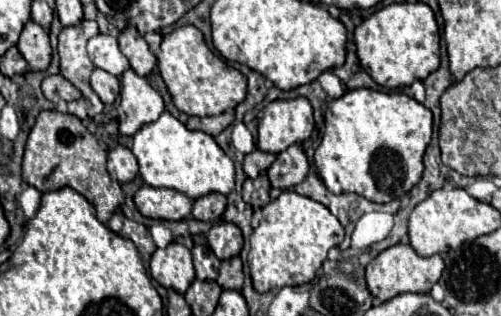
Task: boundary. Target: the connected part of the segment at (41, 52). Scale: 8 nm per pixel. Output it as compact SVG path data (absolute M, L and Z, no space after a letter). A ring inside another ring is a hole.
M28 21L20 33L18 49L22 57L34 71L44 71L50 65L52 47L48 41L48 33L34 21Z

